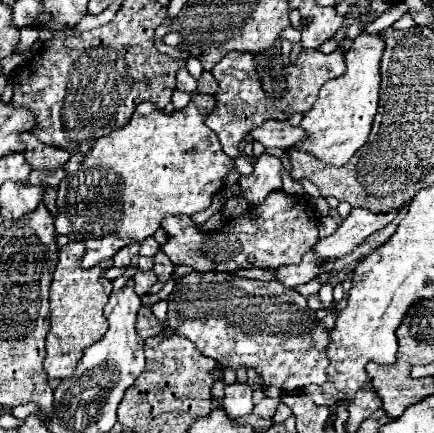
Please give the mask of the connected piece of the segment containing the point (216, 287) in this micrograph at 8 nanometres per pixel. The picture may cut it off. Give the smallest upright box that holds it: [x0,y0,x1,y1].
[166,271,330,393]

